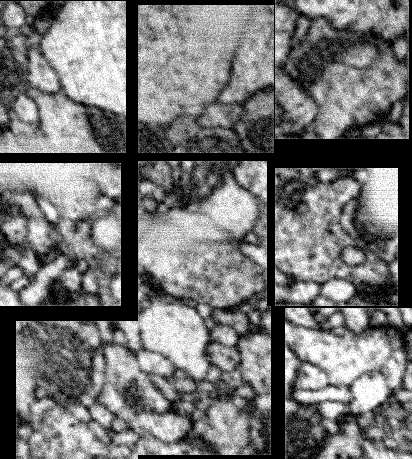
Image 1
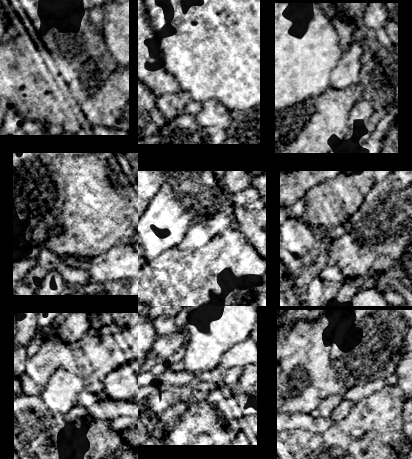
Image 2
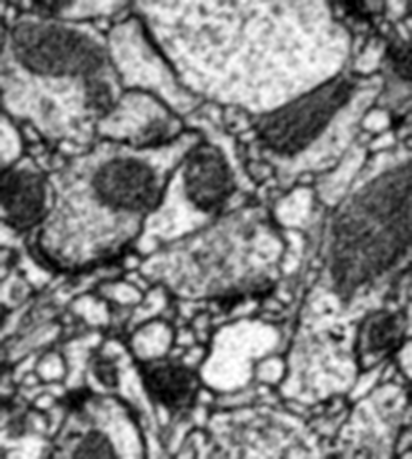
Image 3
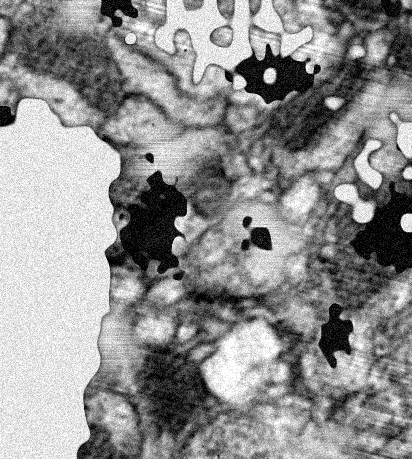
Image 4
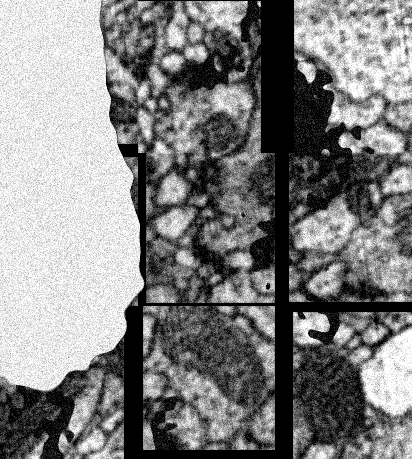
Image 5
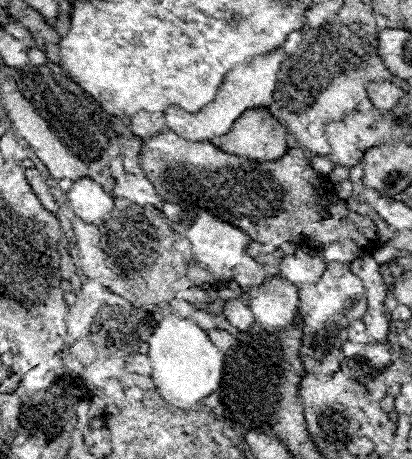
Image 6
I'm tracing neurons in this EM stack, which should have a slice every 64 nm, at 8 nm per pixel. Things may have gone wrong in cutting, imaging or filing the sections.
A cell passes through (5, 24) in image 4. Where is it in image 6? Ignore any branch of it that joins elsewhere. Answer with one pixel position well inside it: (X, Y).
(404, 55)

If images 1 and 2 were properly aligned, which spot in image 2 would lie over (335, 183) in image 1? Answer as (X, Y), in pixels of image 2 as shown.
(74, 158)

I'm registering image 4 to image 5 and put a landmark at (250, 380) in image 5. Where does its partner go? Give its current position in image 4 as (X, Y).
(107, 84)

